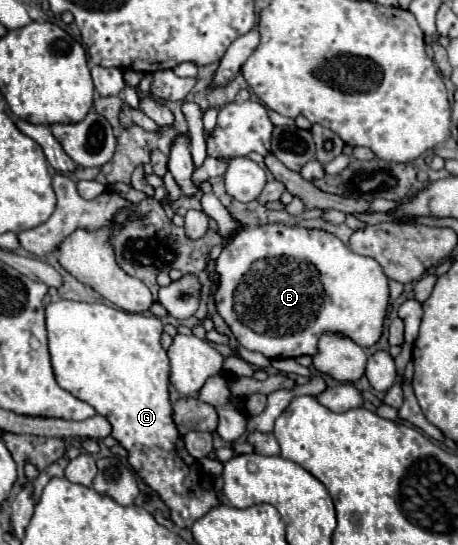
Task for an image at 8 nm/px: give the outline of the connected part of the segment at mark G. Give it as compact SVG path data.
M56 300L46 306L46 328L48 348L58 384L76 398L94 406L98 414L112 422L112 436L130 452L128 462L136 470L136 474L170 506L174 526L190 528L194 520L198 520L218 504L218 498L210 478L186 452L180 434L176 434L176 426L172 426L172 418L168 418L168 410L172 410L172 404L168 400L170 366L166 350L160 344L162 322L152 314L132 314L110 308L102 302L86 304L74 300Z

